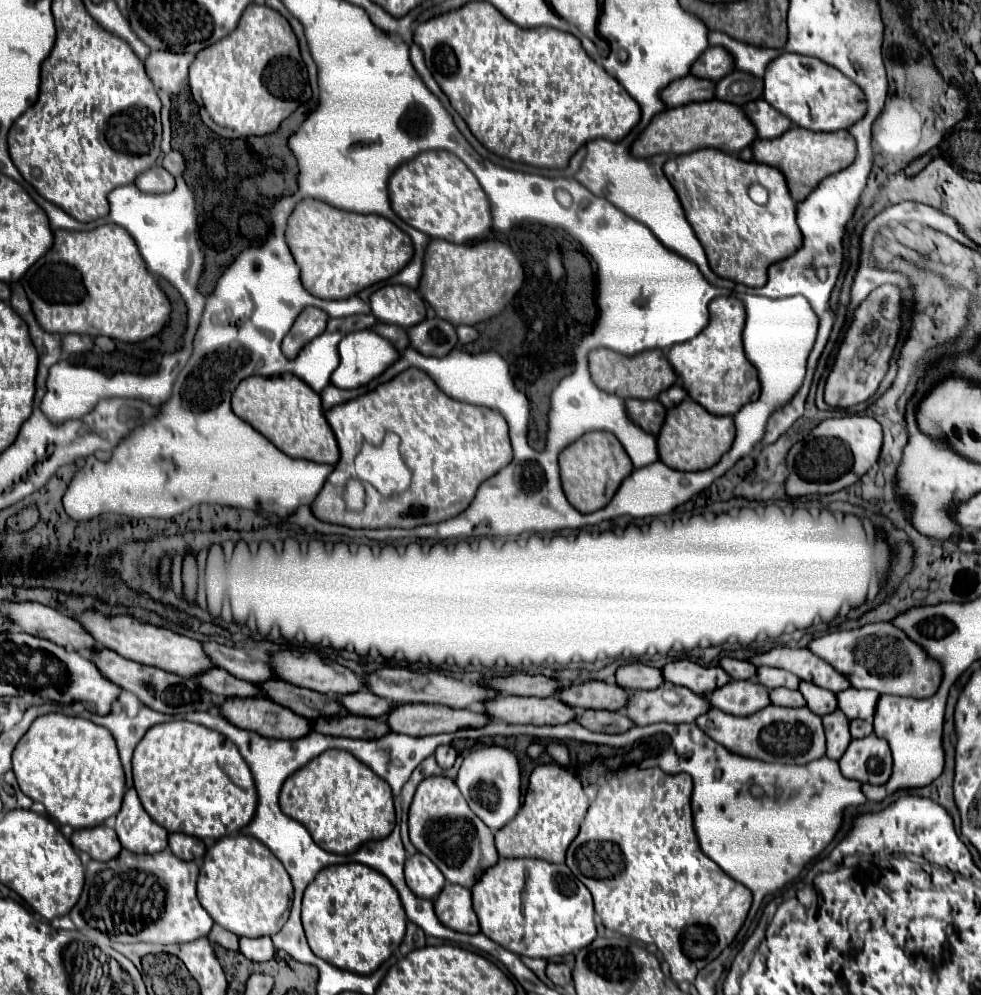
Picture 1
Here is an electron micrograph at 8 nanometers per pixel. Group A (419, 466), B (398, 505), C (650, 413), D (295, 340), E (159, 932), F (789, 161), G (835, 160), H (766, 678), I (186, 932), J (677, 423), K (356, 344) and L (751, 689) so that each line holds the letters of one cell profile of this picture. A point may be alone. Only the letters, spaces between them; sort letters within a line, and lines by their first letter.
A B
C
D
E I
F G
H
J
K
L

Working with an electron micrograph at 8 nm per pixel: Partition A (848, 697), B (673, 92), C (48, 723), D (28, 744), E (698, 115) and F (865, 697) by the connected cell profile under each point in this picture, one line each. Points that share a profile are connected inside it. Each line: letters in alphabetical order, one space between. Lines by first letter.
A F
B
C D
E

